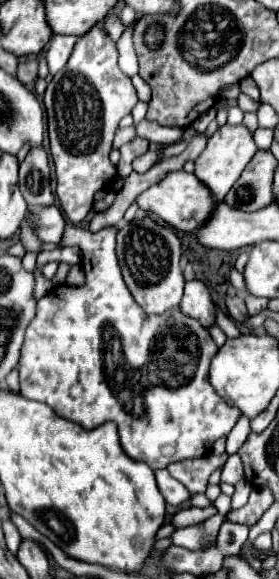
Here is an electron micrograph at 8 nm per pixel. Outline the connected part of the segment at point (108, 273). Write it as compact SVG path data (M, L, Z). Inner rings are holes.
M67 224L61 236L61 244L77 244L81 246L81 266L85 270L85 286L81 288L71 288L71 286L55 286L47 296L43 296L37 302L37 316L33 318L33 322L27 328L25 334L25 344L21 350L21 396L25 396L27 400L37 400L43 402L47 406L51 406L55 410L57 416L65 418L65 420L73 420L79 422L83 428L97 428L103 422L115 422L118 427L119 438L121 438L121 446L123 450L133 458L133 460L141 460L147 462L153 470L159 468L167 468L171 462L179 462L185 458L199 458L205 456L207 452L211 452L211 446L215 440L219 440L221 436L227 436L231 432L231 428L235 426L237 418L241 416L241 412L235 406L229 406L217 392L215 388L209 384L209 364L213 360L213 356L217 354L217 344L213 342L213 338L209 336L209 332L205 328L201 328L201 324L197 324L197 320L189 320L189 316L185 316L179 308L177 312L165 312L165 316L149 316L145 314L139 304L133 300L133 296L129 296L129 288L125 288L121 270L117 266L117 254L115 254L115 236L117 236L117 228L109 226L99 230L97 234L83 230L83 228L75 228L73 224Z

